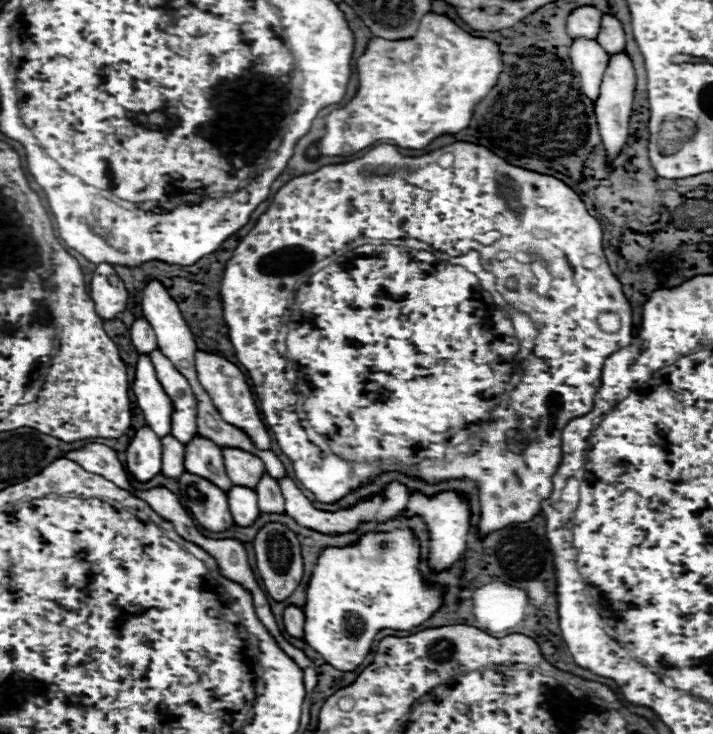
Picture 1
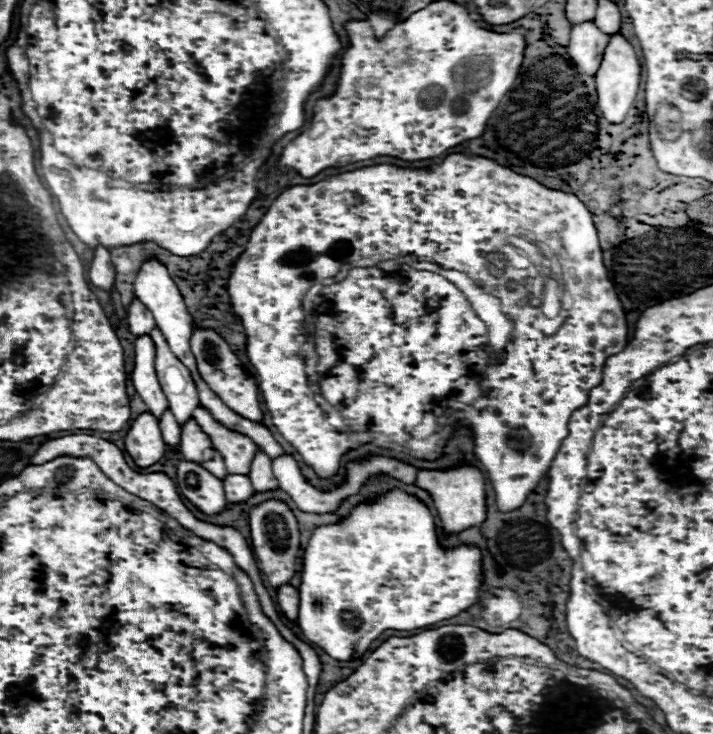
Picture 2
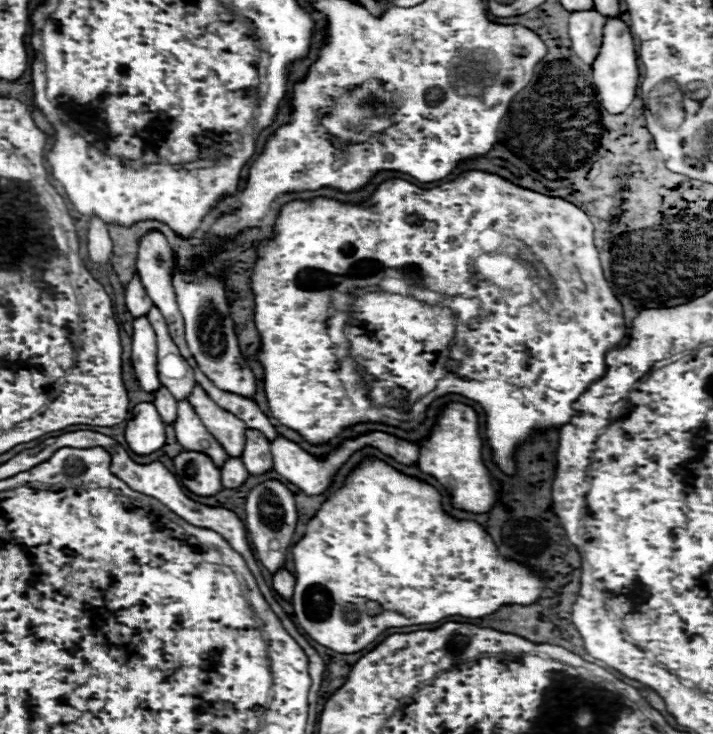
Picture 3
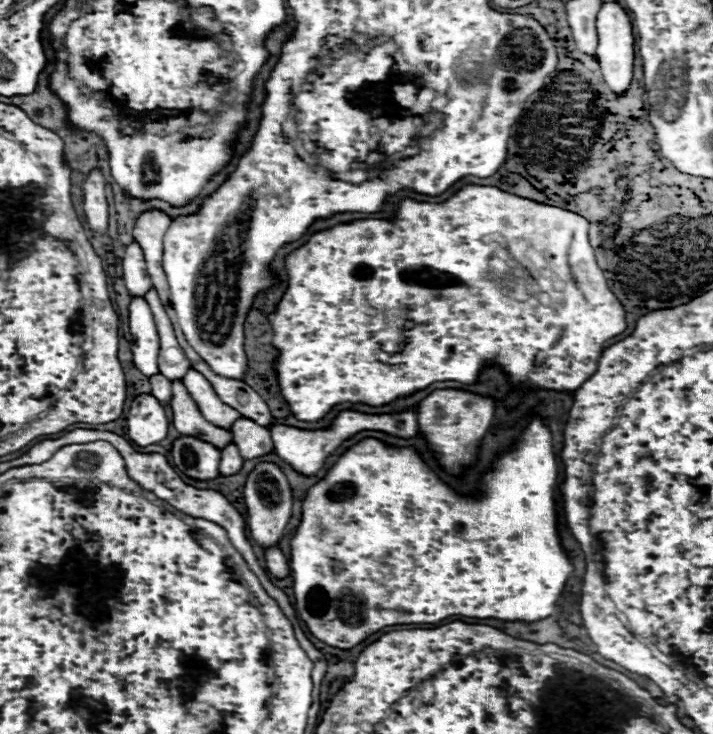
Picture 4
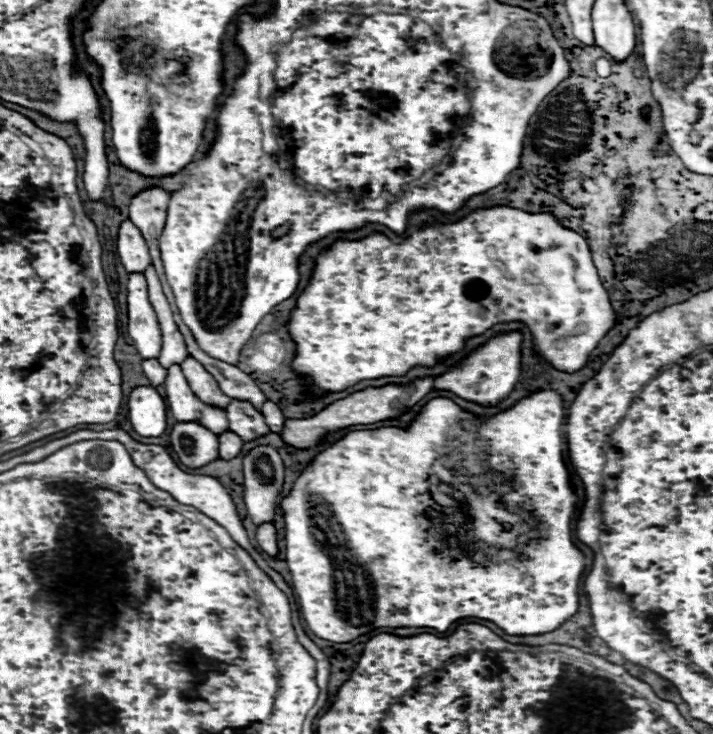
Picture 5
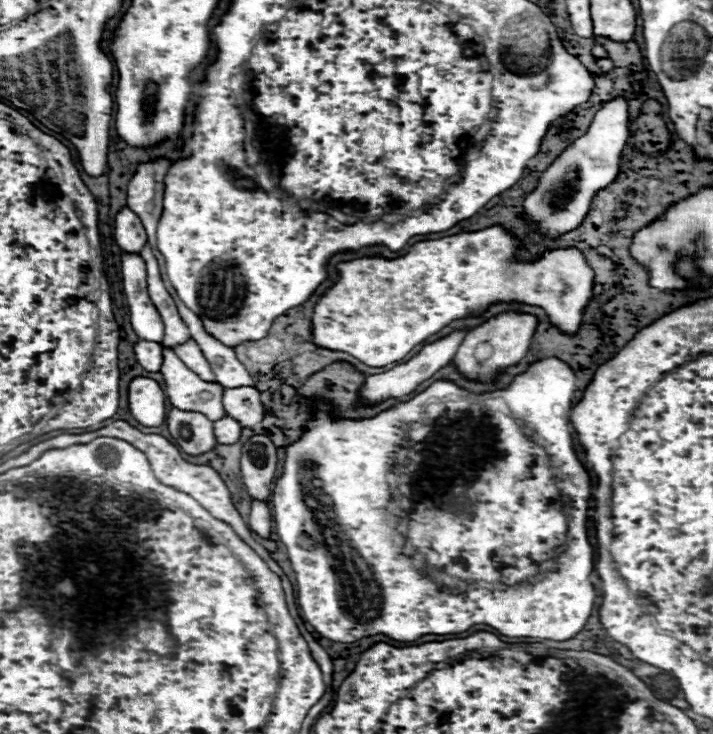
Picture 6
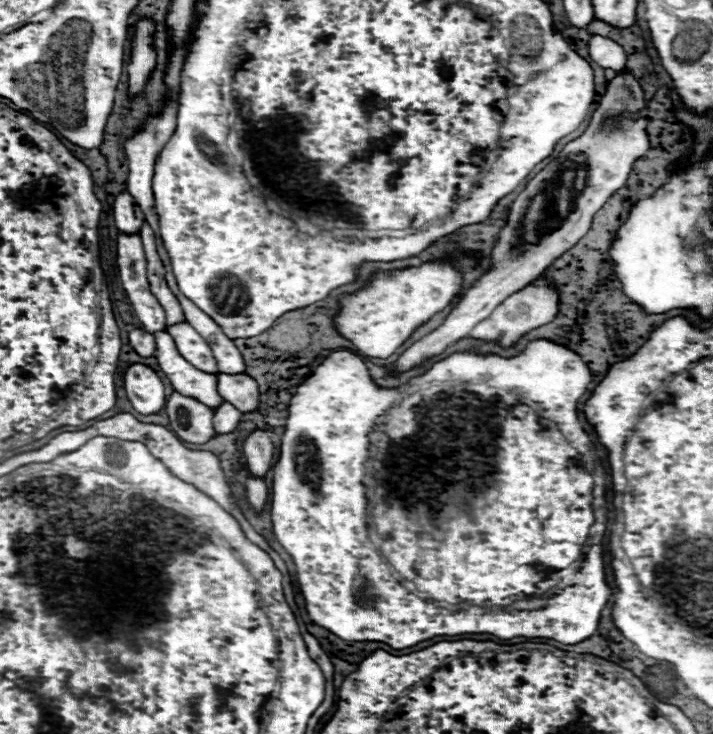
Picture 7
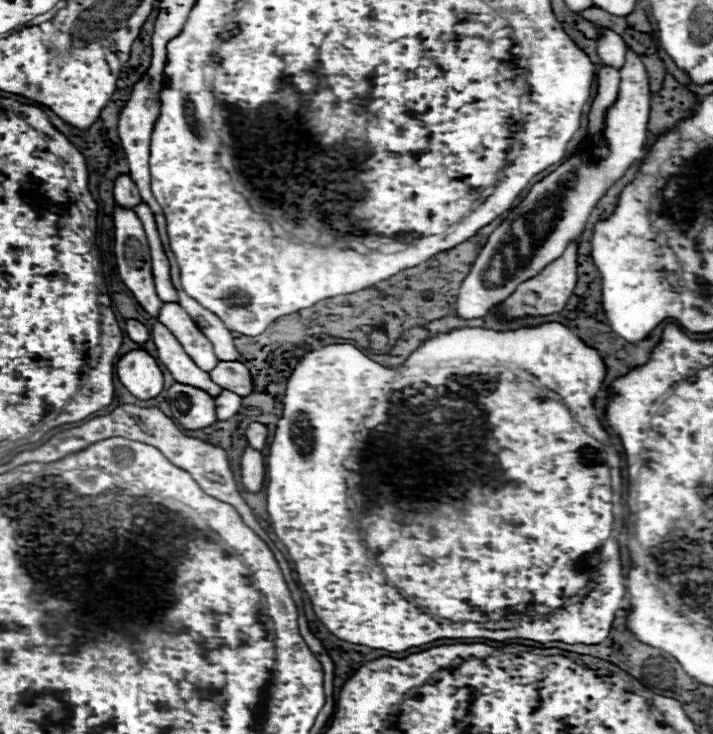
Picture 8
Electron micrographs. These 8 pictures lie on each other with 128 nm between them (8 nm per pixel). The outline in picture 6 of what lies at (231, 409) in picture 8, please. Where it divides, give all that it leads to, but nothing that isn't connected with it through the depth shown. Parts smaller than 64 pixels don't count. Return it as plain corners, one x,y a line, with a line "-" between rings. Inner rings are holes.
224,416
224,420
218,420
214,424
216,440
218,444
236,444
240,440
240,424
236,420
230,420
230,416

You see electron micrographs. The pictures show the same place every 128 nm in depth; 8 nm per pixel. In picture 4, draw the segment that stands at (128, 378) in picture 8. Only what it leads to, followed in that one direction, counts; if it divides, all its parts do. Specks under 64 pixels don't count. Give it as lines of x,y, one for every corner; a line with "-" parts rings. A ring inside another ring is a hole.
140,394
134,398
128,416
128,436
130,440
144,448
166,438
168,418
162,404
150,394

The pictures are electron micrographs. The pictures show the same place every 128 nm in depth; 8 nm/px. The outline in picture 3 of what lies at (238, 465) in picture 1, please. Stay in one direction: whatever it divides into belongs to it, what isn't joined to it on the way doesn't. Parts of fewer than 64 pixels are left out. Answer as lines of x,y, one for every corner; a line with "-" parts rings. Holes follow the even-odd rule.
200,384
192,390
192,396
188,400
202,420
202,424
208,428
208,432
220,442
220,446
226,450
230,458
240,458
246,446
246,428
242,420
236,420
230,412
224,412
222,408
216,408
208,396
204,396
204,390

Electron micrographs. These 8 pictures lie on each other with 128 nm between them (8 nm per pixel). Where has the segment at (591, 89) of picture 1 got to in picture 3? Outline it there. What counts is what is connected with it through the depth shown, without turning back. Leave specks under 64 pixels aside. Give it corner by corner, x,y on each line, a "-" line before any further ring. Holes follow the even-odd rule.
594,8
588,12
576,12
576,14
572,12
570,14
572,52
586,64
592,64
598,56
598,50
602,46
604,22
606,20

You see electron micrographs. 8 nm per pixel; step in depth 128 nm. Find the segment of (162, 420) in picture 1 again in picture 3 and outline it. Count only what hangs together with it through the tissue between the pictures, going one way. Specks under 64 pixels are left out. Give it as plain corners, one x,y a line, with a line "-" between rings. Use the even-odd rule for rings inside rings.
148,318
134,320
132,334
132,366
136,372
136,380
142,390
154,394
160,388
158,372
156,372
156,336
148,322

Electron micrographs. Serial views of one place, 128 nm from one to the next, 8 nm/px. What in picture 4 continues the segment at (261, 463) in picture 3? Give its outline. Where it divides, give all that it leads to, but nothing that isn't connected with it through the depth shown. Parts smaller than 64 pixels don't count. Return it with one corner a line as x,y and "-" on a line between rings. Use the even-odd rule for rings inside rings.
238,420
232,428
234,444
238,446
244,460
262,458
272,452
272,438
268,428
260,428
258,424
252,424
252,420

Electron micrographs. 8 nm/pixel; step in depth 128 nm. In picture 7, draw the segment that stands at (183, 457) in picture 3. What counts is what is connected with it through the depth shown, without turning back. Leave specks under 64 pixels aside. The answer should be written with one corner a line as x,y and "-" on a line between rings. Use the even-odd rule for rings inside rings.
172,392
166,400
166,412
170,418
170,430
184,442
204,444
216,436
212,428
214,410
206,408
198,400

